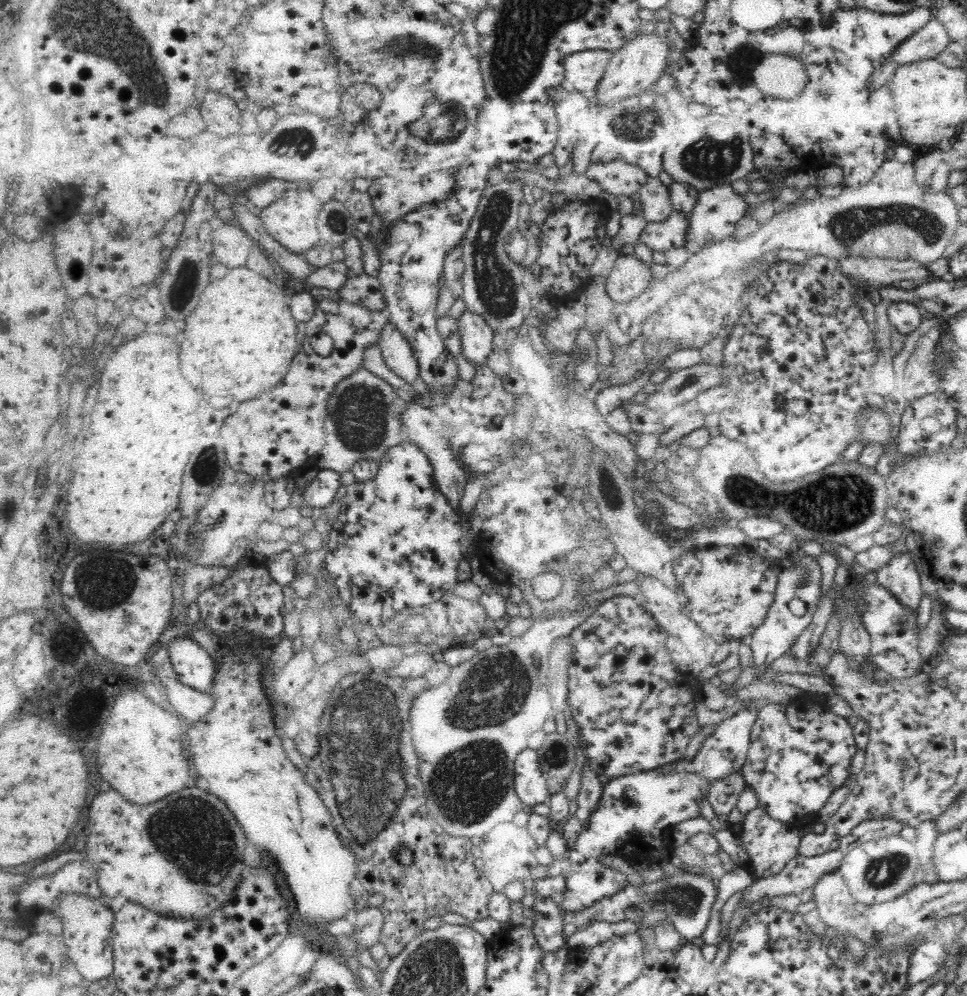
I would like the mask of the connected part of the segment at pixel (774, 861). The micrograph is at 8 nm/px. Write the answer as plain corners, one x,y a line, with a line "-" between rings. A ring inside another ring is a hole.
760,806
740,818
737,823
737,830
743,847
748,853
748,869
754,878
762,879
778,875
782,868
799,854
798,846
800,846
802,831
788,823
772,818

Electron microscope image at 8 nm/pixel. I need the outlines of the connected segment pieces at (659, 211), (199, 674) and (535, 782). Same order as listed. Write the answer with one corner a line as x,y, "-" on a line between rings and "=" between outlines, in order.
648,176
646,184
635,195
638,212
644,214
647,222
664,222
673,207
669,198
666,178
=
188,637
169,642
166,649
179,681
197,692
211,689
216,672
216,658
211,656
211,652
=
536,747
524,749
513,764
513,788
523,806
544,809
549,800
547,778
542,770

